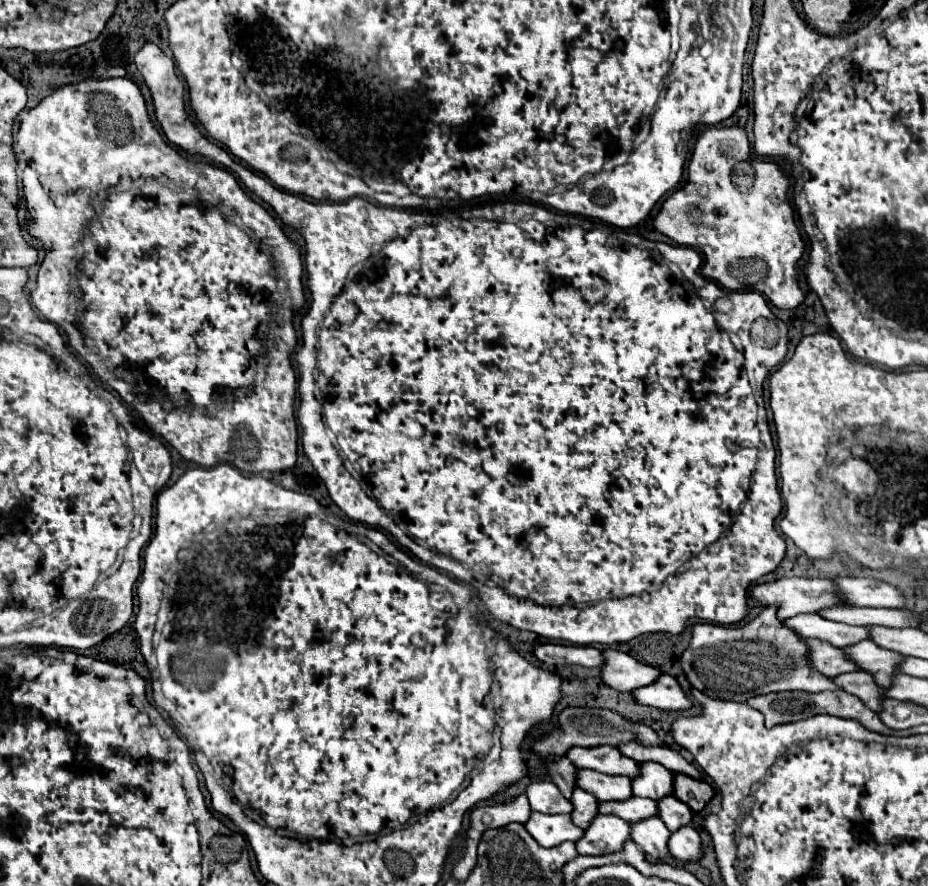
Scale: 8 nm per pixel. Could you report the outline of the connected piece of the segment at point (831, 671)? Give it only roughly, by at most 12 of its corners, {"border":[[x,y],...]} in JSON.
{"border":[[807,639],[811,665],[829,677],[859,671],[847,653],[821,639]]}

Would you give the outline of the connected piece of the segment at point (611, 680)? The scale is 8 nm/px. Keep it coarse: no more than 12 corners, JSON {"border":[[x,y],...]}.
{"border":[[603,651],[603,683],[635,691],[659,679],[657,667],[623,651]]}

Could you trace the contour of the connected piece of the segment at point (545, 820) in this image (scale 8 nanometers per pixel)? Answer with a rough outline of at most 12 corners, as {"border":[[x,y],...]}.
{"border":[[535,811],[525,829],[541,847],[579,841],[569,815]]}

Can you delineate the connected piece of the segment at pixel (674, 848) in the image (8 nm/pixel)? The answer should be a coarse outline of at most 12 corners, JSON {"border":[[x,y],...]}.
{"border":[[681,827],[669,839],[669,851],[679,861],[703,857],[701,835]]}

